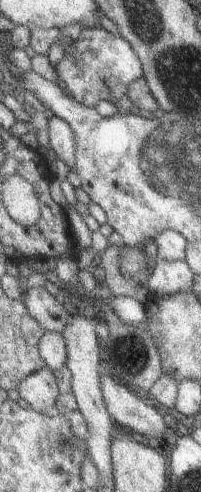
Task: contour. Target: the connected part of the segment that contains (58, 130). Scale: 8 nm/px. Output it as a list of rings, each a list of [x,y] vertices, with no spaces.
[[[57,116],[51,117],[49,121],[44,120],[44,125],[44,130],[49,135],[50,148],[57,154],[58,159],[62,159],[72,170],[76,162],[76,141],[73,130],[68,123]]]

